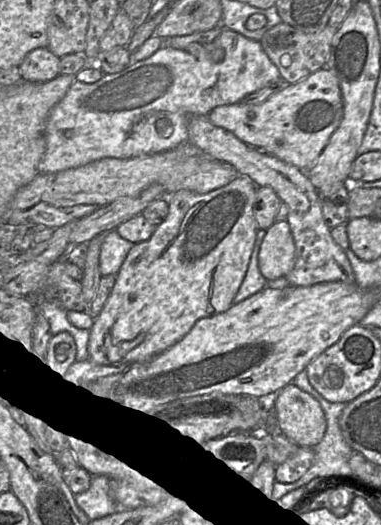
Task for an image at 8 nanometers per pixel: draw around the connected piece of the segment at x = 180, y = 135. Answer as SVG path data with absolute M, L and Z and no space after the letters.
M225 27L222 29L217 39L219 40L221 47L225 50L224 59L219 63L213 62L209 57L196 57L184 49L175 49L170 46L166 46L164 45L164 39L155 34L154 36L149 37L137 50L132 53L133 62L122 71L114 74L104 74L99 81L94 83L84 83L79 80L75 80L65 96L54 105L49 113L45 130L46 148L39 163L39 173L56 173L62 170L80 167L106 157L130 159L175 149L188 142L187 124L189 115L208 115L217 106L239 103L247 95L264 88L271 82L281 80L278 68L269 59L263 50L260 41L249 39L240 33Z

